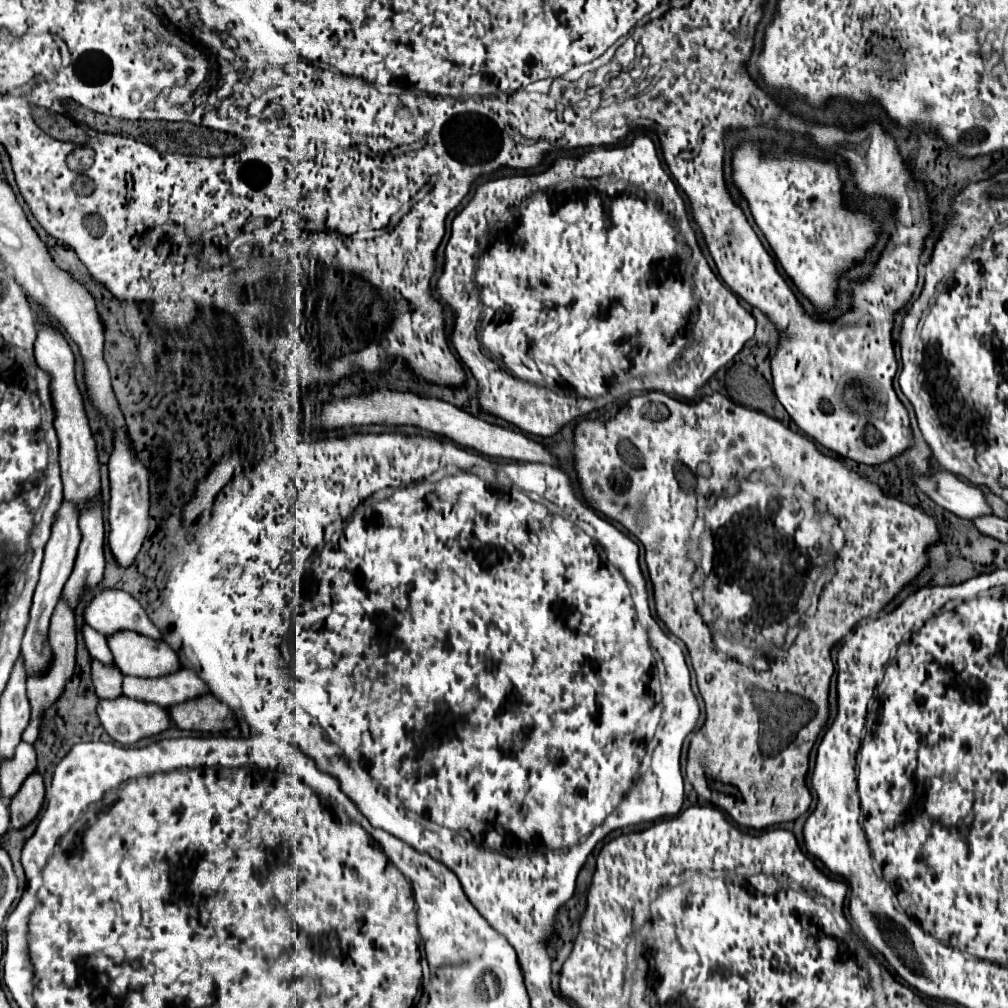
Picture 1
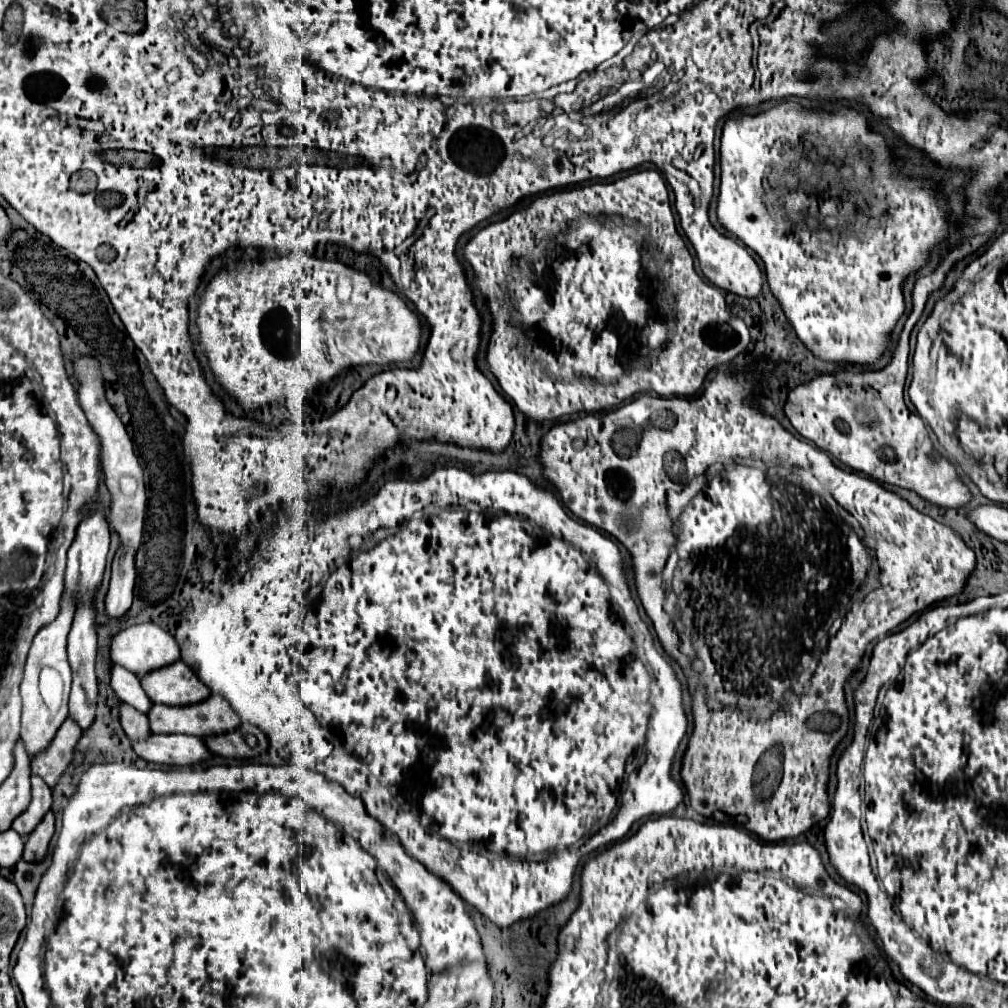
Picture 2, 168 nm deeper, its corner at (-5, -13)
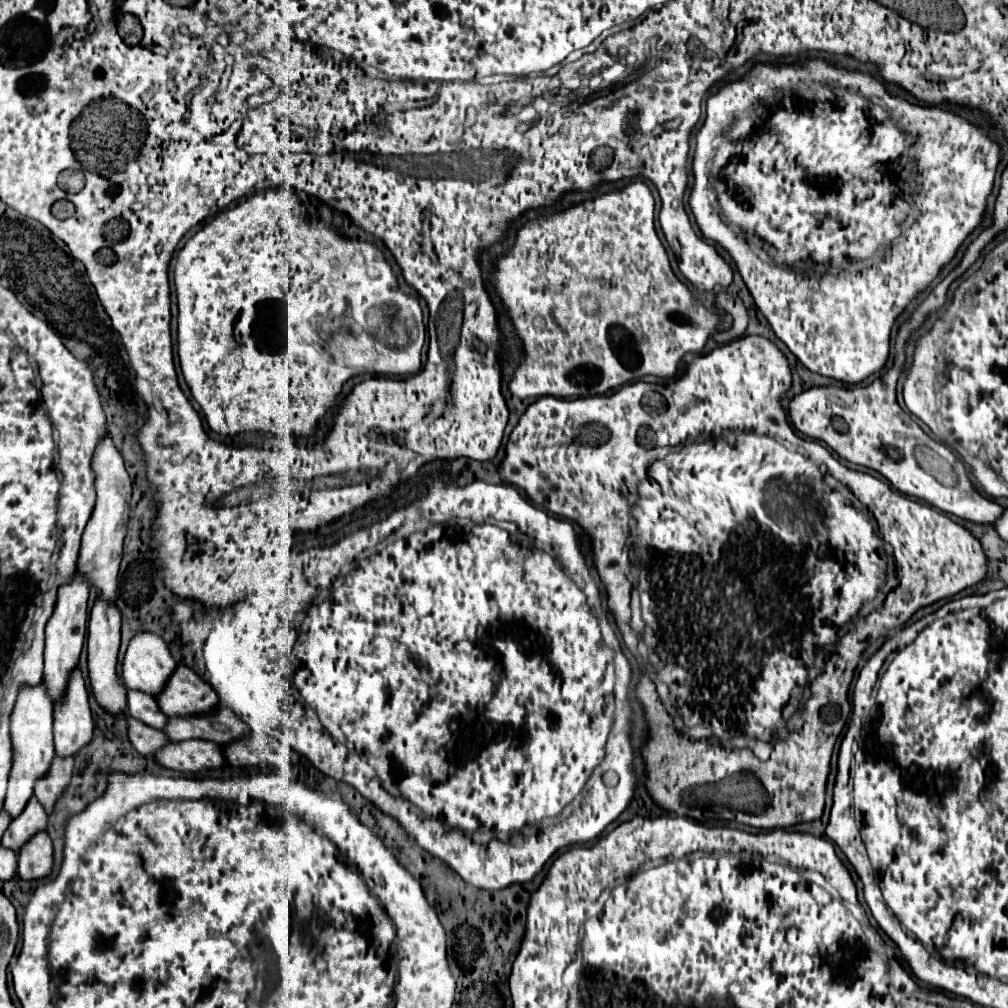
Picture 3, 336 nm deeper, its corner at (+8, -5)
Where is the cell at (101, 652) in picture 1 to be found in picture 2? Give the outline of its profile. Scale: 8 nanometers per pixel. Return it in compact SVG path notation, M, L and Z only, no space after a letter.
M113 665L111 667L111 687L119 695L121 701L129 703L131 707L141 711L143 715L149 713L149 705L153 705L153 701L143 691L139 677L135 677L133 673L129 673L127 669L123 669L119 665Z

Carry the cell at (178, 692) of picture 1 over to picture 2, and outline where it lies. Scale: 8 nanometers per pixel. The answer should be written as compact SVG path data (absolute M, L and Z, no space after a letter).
M221 695L187 707L153 705L149 713L153 733L185 733L205 739L205 733L229 733L241 725L241 717Z

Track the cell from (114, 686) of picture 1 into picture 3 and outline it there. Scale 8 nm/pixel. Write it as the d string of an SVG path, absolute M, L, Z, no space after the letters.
M126 717L126 723L128 723L128 739L130 739L130 743L144 757L150 757L152 749L160 749L160 745L164 741L168 741L168 739L164 739L164 735L158 729L152 729L146 723L140 723L138 719Z

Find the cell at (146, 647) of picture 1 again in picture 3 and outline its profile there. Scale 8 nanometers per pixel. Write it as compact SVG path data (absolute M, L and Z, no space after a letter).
M178 665L168 677L164 689L154 699L162 713L172 717L186 717L188 713L212 711L216 707L218 695L192 669Z

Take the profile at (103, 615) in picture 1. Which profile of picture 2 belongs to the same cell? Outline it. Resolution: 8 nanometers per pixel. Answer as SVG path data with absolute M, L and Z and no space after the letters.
M141 623L141 625L129 627L127 631L121 631L113 639L113 643L111 643L111 659L117 665L125 667L127 671L131 671L133 675L137 675L141 679L151 671L163 669L163 667L179 661L179 645L177 645L173 635L169 635L167 631L163 631L155 623Z

